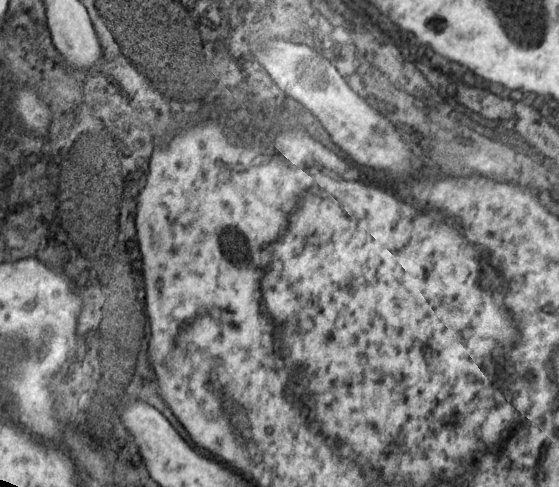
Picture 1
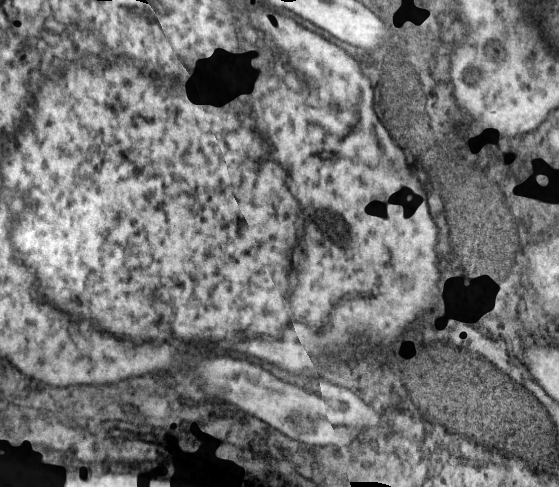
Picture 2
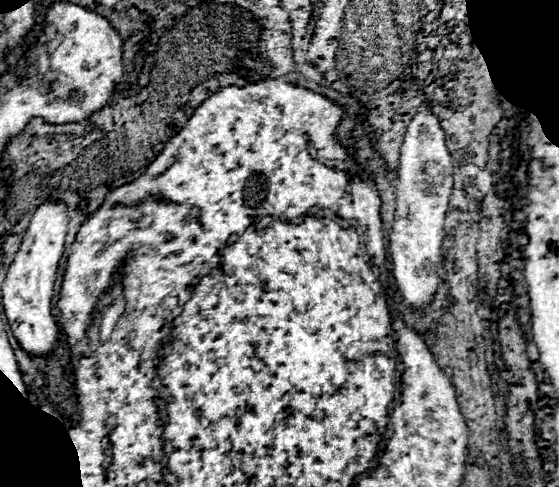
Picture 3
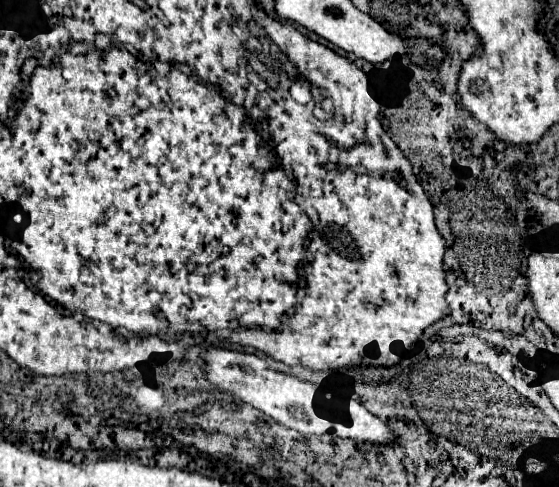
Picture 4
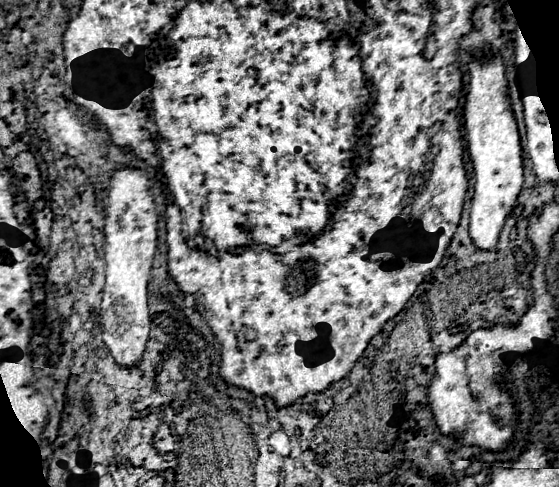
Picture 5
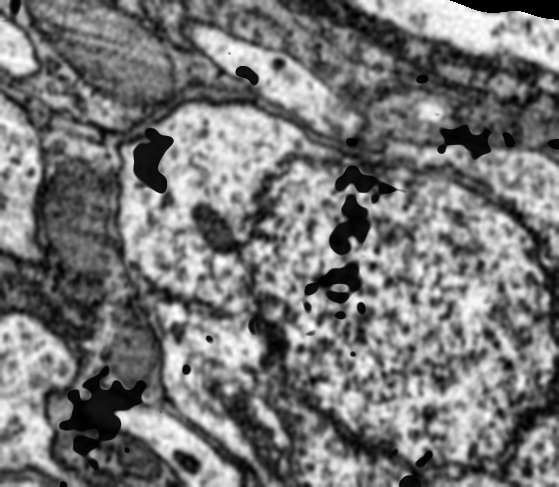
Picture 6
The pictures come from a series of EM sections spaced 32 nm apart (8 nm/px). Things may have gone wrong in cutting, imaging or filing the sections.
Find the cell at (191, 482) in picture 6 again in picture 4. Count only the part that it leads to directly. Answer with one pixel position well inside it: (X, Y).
(316, 5)

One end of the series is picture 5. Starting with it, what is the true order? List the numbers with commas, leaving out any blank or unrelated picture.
5, 1, 3, 2, 4, 6

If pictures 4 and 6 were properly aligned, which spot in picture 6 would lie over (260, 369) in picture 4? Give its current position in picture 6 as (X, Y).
(317, 122)

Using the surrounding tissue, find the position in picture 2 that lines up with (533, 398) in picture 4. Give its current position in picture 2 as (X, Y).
(528, 387)

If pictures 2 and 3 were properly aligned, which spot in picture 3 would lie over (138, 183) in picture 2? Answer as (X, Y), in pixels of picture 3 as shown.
(258, 401)

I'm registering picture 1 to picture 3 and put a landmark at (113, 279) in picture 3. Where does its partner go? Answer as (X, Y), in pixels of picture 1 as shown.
(217, 397)

